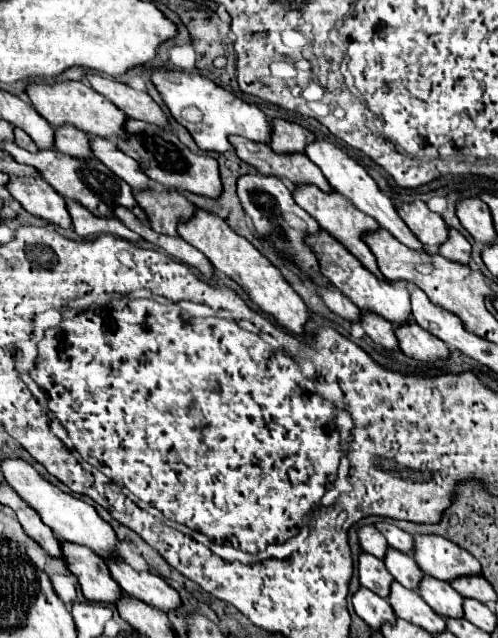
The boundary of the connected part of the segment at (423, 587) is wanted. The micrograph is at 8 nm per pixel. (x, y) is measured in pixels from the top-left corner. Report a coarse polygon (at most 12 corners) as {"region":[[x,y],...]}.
{"region":[[422,576],[418,594],[440,616],[462,614],[448,582]]}

